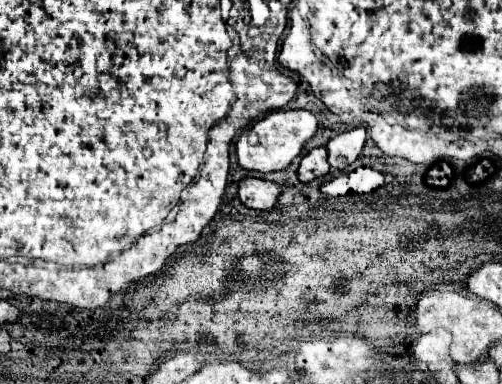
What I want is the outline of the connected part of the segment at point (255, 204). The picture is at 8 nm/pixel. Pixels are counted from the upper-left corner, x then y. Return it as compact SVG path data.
M245 177L239 181L237 195L239 195L241 203L249 209L271 211L279 197L279 185L275 185L271 181L257 179L257 177Z

